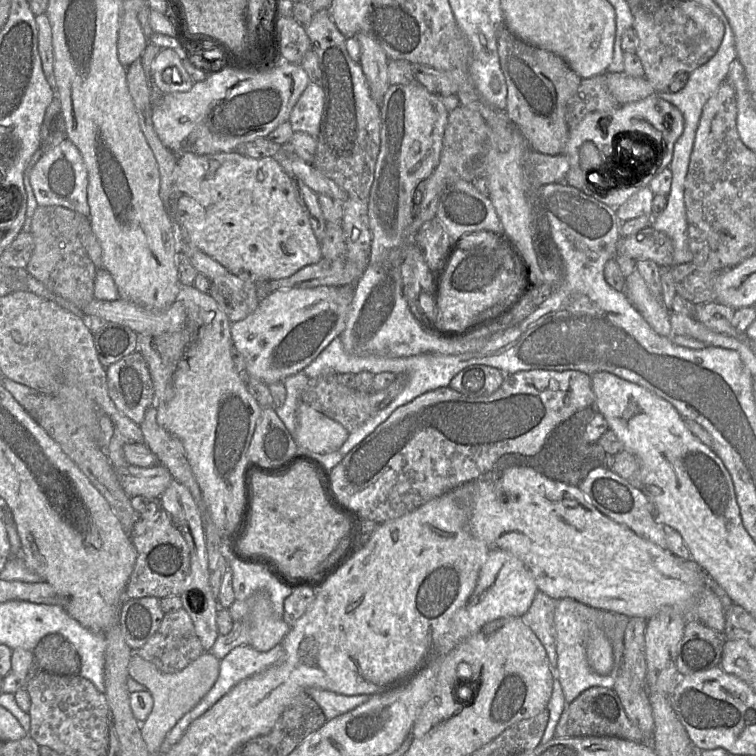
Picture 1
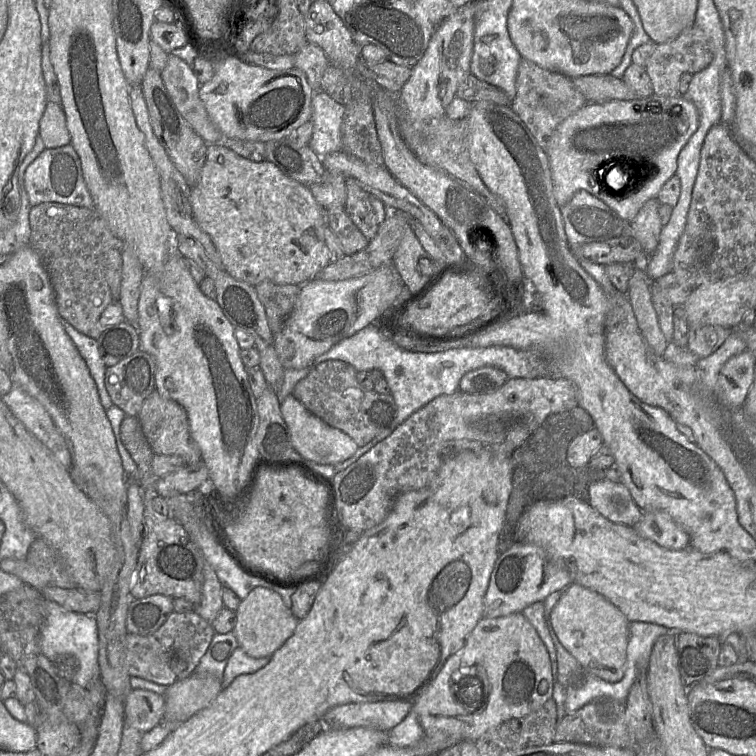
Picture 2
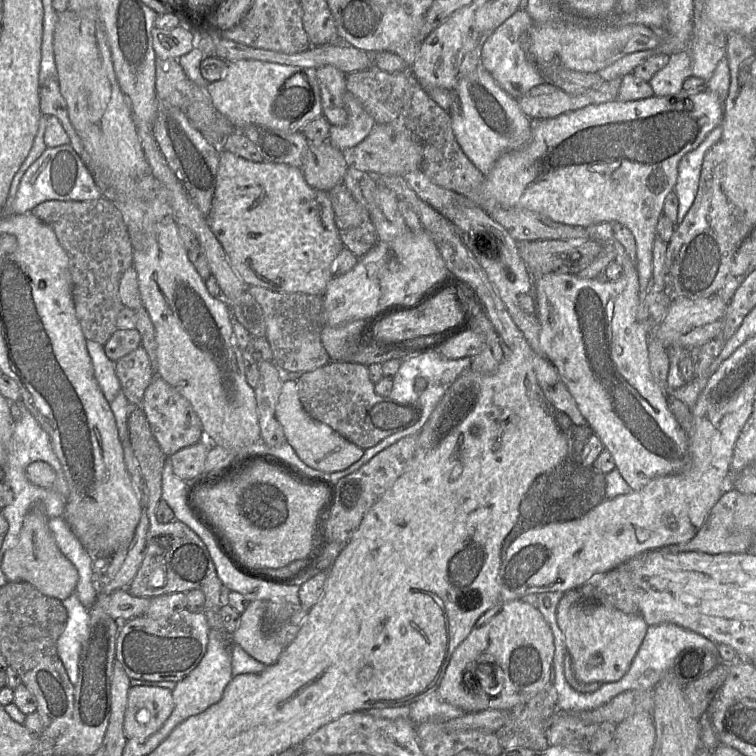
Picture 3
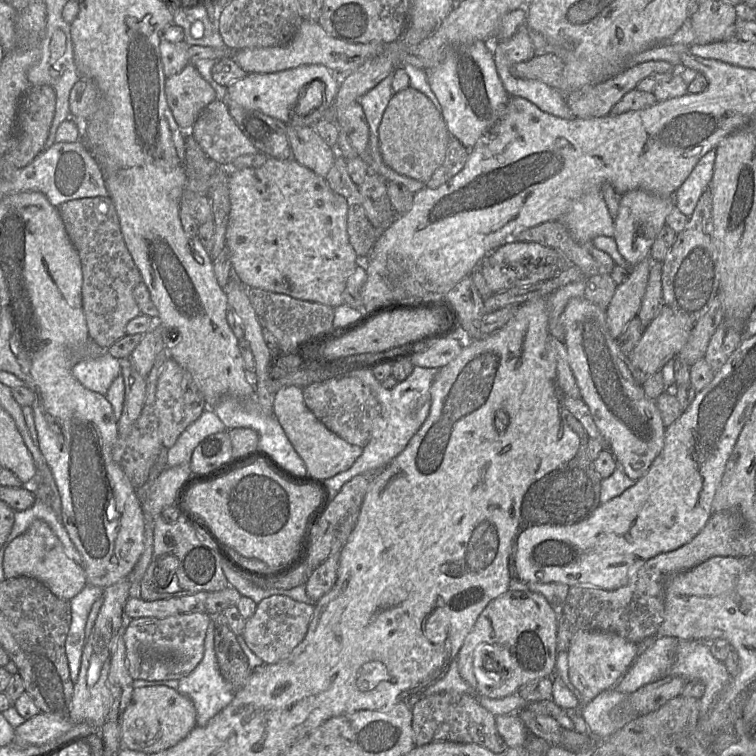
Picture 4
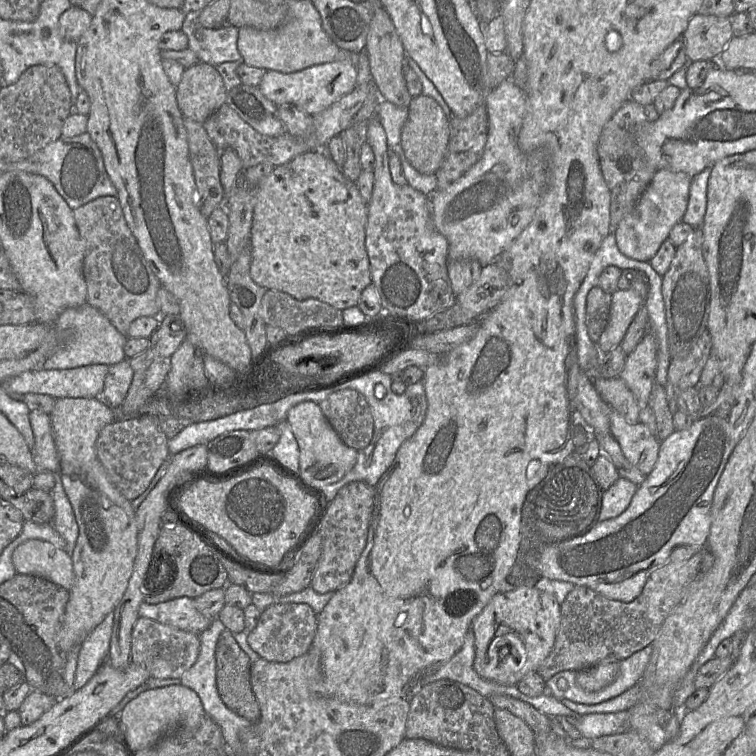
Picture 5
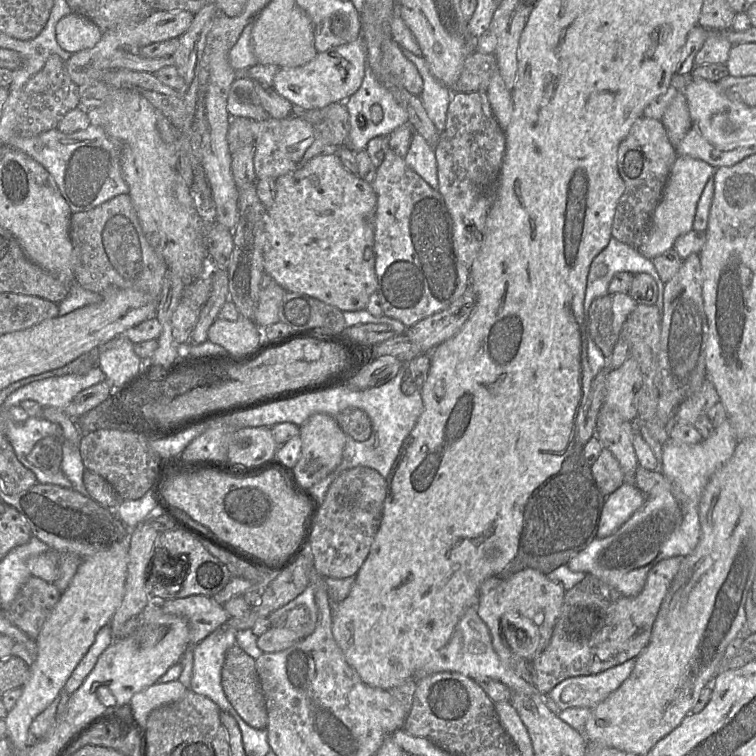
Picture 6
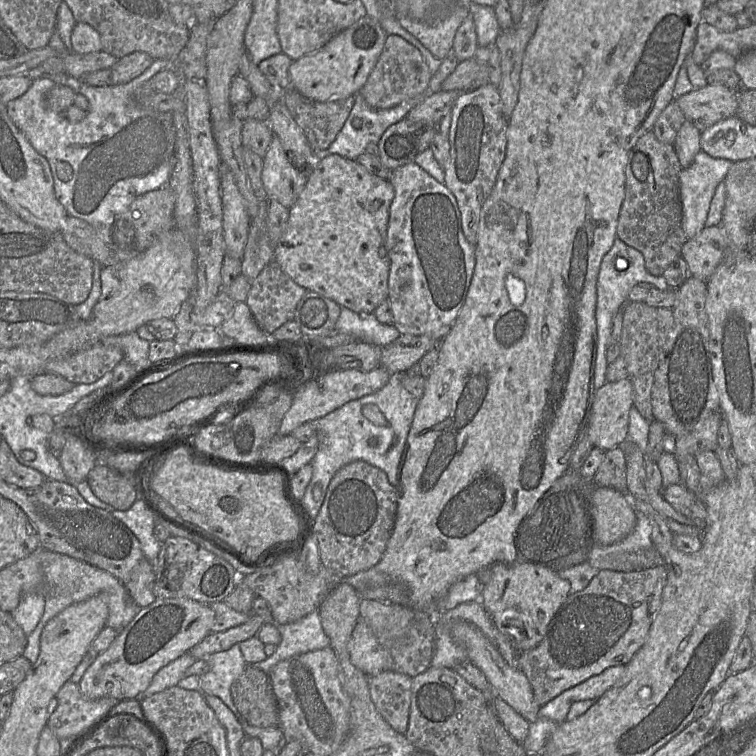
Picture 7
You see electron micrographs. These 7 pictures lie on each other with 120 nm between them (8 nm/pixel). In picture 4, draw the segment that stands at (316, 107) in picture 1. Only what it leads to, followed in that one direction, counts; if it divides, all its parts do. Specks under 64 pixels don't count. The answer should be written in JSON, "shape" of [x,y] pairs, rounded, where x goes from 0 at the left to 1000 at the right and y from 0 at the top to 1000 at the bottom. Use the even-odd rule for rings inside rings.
{"shape":[[[520,95],[474,132],[475,138],[480,143],[488,168],[487,197],[489,201],[489,224],[491,228],[497,228],[509,234],[512,239],[529,242],[537,246],[545,255],[552,255],[562,249],[562,242],[516,225],[507,214],[503,204],[500,168],[507,149],[521,124],[519,107]]]}

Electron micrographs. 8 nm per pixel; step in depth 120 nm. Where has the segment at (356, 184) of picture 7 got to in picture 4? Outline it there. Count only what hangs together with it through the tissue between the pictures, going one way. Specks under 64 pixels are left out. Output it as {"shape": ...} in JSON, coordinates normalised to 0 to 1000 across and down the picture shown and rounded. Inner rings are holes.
{"shape":[[[386,208],[354,209],[341,222],[306,224],[303,258],[306,276],[299,325],[308,352],[308,365],[327,381],[345,381],[439,407],[455,401],[454,388],[460,368],[476,343],[459,307],[459,265],[437,249],[430,234],[419,231]]]}

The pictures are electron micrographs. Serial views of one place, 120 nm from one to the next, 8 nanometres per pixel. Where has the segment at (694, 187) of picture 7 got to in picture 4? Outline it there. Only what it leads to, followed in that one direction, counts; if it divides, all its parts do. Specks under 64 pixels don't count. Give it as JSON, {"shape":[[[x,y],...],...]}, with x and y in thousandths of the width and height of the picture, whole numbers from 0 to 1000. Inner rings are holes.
{"shape":[[[836,251],[820,261],[817,283],[812,290],[812,315],[819,335],[835,353],[860,341],[862,324],[893,272],[890,261],[878,262],[853,251]]]}

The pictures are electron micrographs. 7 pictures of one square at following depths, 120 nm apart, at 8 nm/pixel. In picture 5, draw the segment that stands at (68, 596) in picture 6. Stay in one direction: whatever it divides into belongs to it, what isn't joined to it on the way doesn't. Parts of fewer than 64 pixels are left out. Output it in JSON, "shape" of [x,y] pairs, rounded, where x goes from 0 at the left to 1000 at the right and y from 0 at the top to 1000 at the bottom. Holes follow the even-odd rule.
{"shape":[[[135,526],[74,528],[65,549],[71,586],[78,607],[77,631],[94,667],[103,696],[103,710],[94,733],[98,774],[91,780],[91,794],[75,840],[78,860],[87,868],[99,856],[106,856],[116,839],[130,828],[163,790],[175,761],[183,726],[180,675],[147,639],[127,601],[127,582],[132,570],[155,553],[155,545]]]}

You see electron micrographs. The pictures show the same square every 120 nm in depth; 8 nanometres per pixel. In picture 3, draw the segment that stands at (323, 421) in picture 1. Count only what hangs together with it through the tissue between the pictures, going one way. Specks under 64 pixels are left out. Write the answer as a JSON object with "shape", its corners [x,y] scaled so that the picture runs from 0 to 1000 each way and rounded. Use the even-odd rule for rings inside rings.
{"shape":[[[393,504],[374,505],[364,540],[364,553],[374,566],[378,583],[409,618],[431,626],[455,622],[474,610],[481,595],[460,583],[435,562],[414,554],[402,541],[394,521]]]}

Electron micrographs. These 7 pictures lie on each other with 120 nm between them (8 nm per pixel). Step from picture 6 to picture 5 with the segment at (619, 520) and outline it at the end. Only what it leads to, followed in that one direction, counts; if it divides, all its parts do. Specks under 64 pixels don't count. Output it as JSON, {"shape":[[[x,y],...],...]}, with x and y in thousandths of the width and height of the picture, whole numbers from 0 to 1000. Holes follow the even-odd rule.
{"shape":[[[819,631],[803,648],[798,649],[791,689],[813,685],[824,679],[832,669],[843,646],[840,639]]]}

